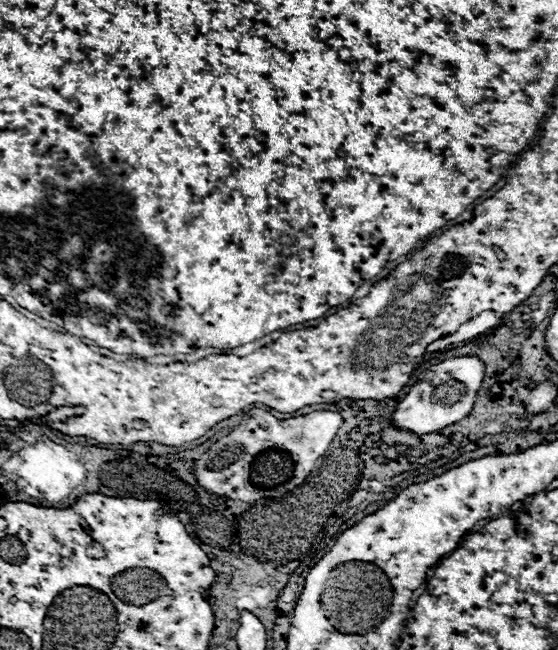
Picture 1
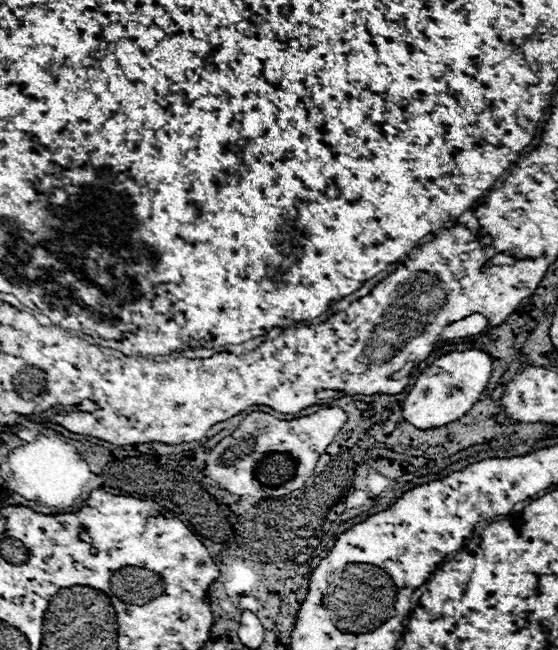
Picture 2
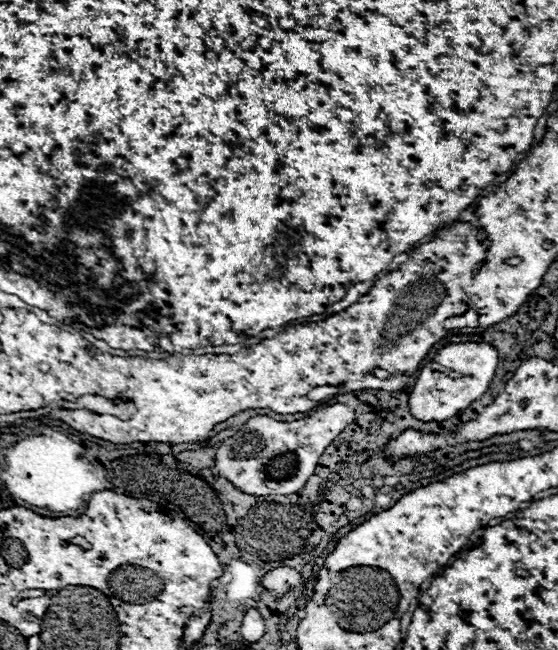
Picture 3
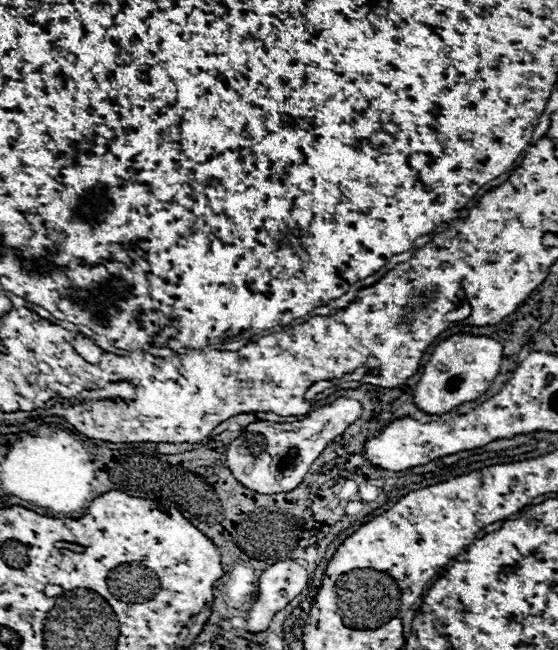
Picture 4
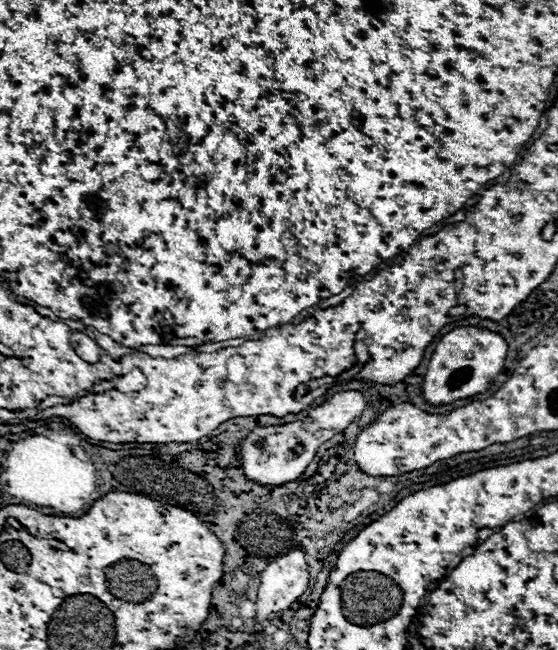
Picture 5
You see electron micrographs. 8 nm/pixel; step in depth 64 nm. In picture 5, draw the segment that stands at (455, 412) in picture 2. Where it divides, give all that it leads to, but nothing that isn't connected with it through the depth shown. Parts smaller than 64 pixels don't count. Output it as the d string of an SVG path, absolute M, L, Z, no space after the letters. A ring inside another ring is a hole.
M456 328L442 336L430 358L428 372L422 382L422 396L430 406L446 406L462 398L472 398L490 388L492 380L500 374L506 360L506 340L490 330Z

